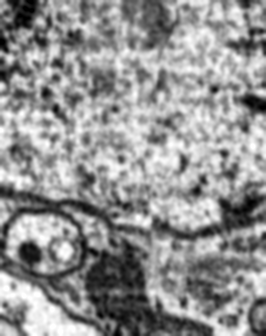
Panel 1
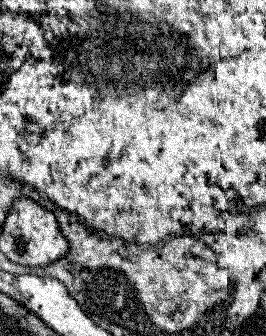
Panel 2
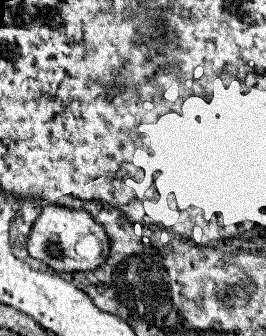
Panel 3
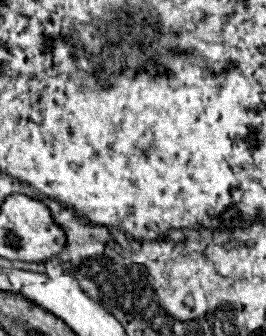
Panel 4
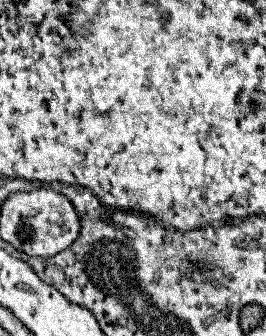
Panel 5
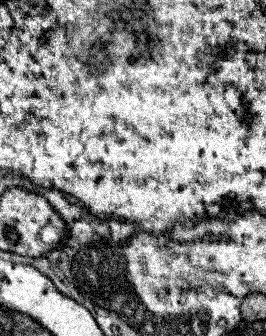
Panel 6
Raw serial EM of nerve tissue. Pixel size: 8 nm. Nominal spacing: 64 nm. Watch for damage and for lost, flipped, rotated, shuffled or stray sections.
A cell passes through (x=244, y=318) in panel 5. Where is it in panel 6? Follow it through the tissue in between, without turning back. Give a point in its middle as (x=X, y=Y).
(x=255, y=308)

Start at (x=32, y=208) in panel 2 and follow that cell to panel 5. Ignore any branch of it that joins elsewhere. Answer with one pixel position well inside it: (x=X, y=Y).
(x=25, y=219)

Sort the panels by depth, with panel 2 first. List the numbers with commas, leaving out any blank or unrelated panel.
2, 4, 6, 3, 1, 5

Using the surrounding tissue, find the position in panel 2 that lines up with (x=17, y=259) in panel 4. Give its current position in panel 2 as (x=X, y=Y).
(x=26, y=267)

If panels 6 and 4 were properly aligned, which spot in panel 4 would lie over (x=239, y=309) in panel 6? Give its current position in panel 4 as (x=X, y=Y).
(x=262, y=315)

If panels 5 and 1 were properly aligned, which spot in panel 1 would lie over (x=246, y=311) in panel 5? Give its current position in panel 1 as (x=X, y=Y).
(x=256, y=314)

